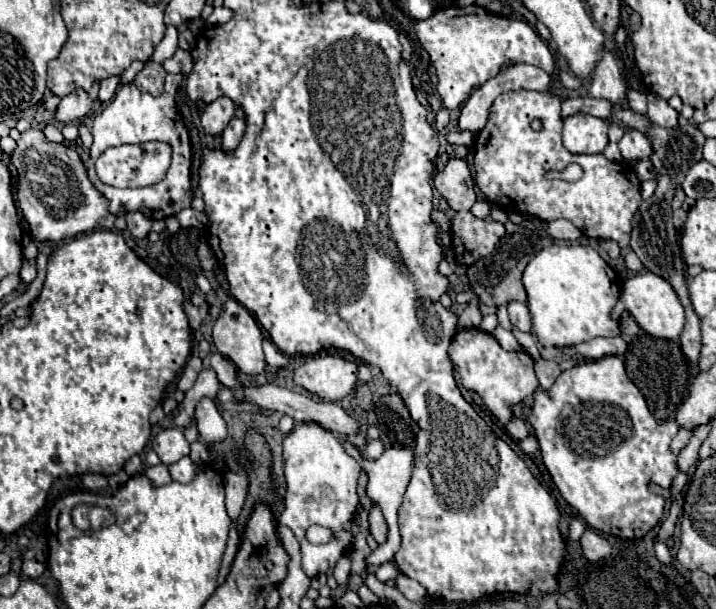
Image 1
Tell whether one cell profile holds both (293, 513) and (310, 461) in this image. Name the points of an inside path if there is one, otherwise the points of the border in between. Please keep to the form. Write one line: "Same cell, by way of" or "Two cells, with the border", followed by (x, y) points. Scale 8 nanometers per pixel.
Same cell, by way of (306, 488)

